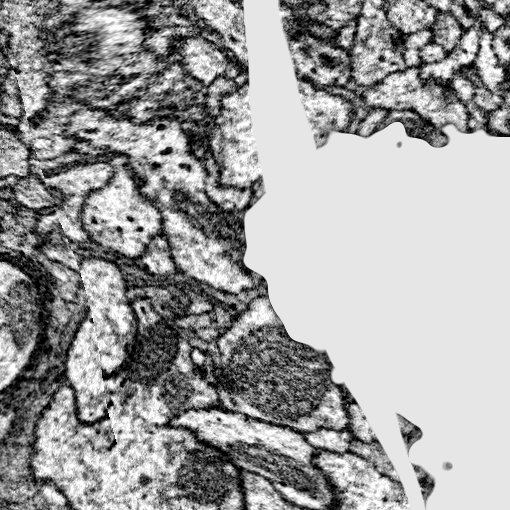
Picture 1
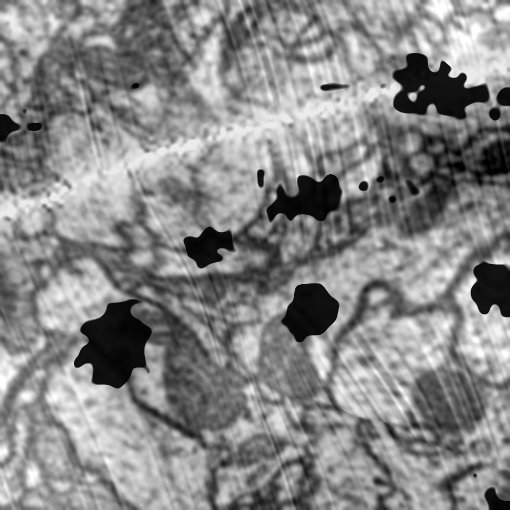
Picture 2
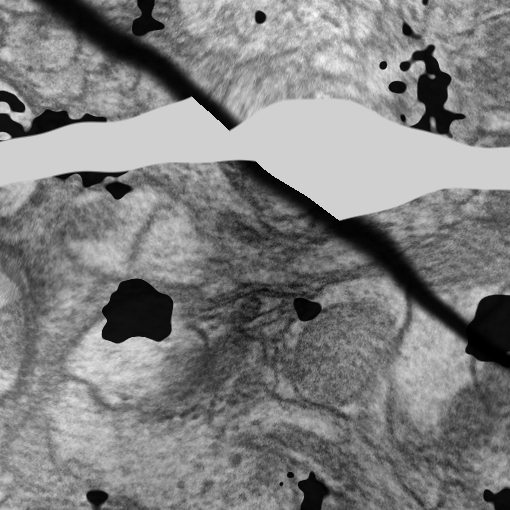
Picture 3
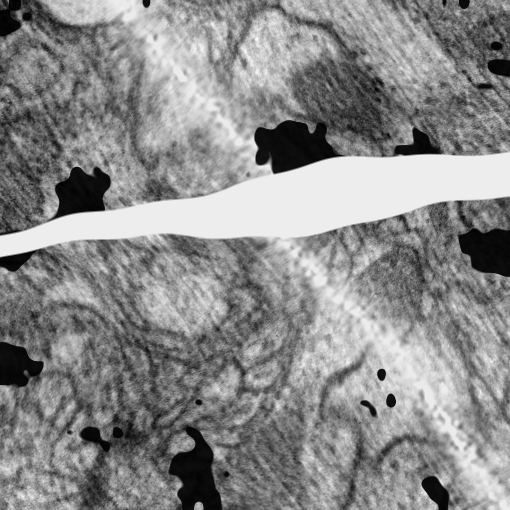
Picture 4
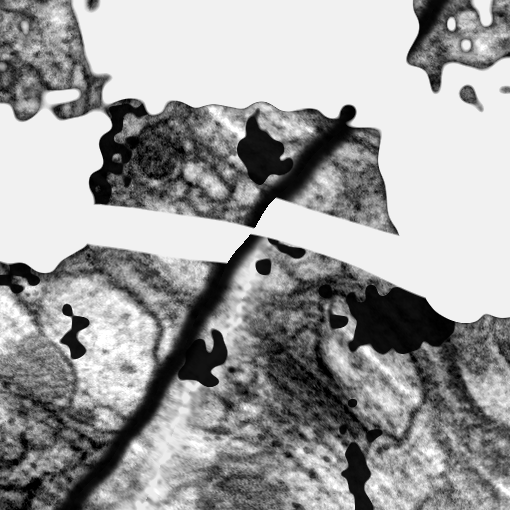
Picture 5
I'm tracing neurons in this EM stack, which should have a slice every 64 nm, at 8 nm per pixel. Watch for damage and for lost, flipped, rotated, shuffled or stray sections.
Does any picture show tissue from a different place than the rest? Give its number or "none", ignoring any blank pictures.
none

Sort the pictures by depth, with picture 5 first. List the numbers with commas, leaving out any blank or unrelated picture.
5, 1, 3, 4, 2

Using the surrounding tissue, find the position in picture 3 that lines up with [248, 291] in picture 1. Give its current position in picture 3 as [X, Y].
[320, 280]

